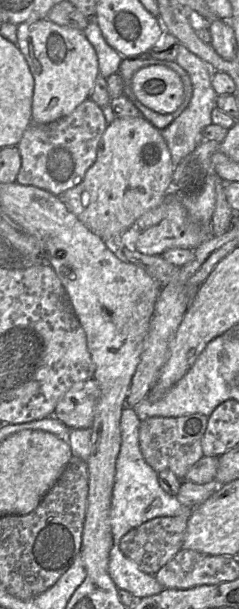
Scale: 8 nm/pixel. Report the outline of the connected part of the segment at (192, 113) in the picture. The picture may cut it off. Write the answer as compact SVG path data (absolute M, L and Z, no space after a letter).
M180 44L178 55L175 60L190 76L193 86L193 94L188 107L168 127L160 130L171 153L172 162L176 167L183 158L193 153L198 145L204 140L203 130L212 123L212 111L217 107L217 93L212 86L211 67Z

